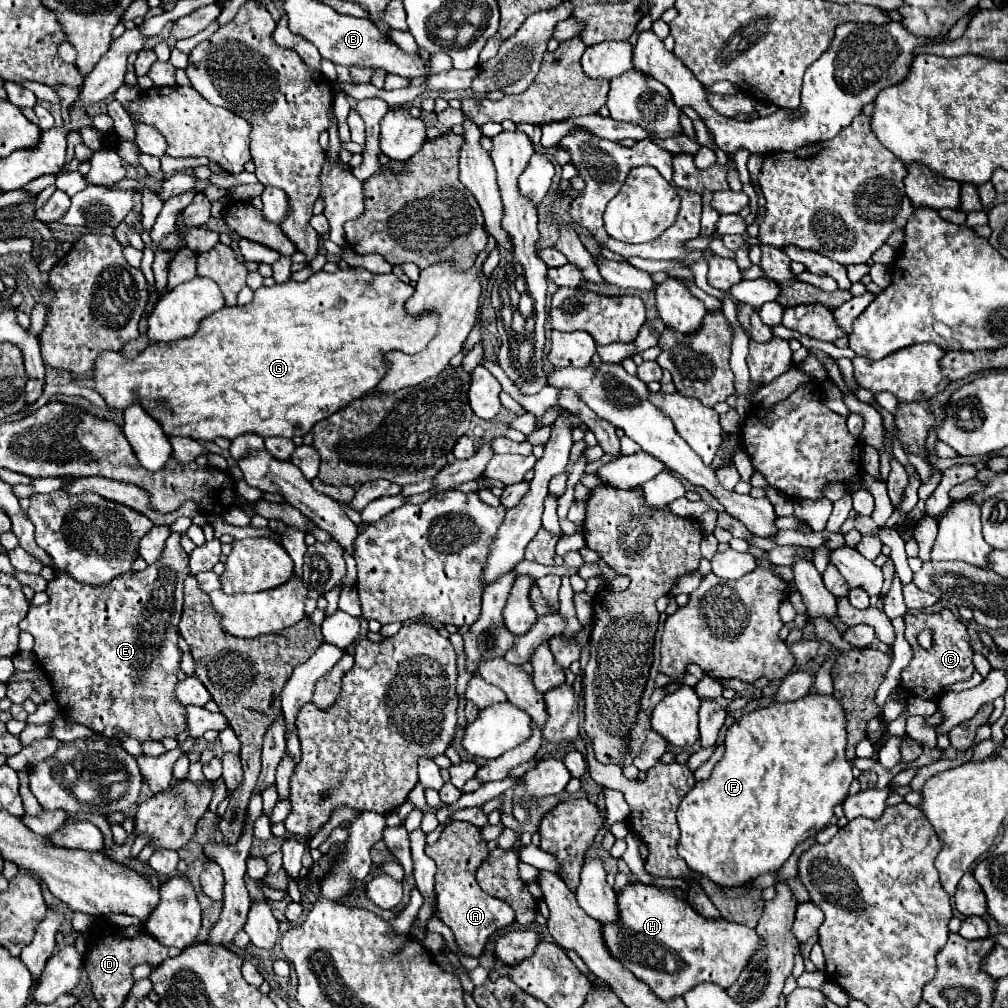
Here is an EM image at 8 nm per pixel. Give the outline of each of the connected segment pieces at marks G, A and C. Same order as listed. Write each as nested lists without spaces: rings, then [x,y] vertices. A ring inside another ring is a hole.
[[[352,268],[352,270],[338,270],[338,272],[316,272],[314,276],[310,276],[306,282],[294,282],[288,280],[286,284],[274,284],[272,288],[258,288],[254,292],[254,300],[246,306],[226,306],[224,310],[218,310],[216,314],[204,318],[200,322],[200,330],[190,336],[190,338],[180,338],[176,342],[154,342],[150,344],[146,350],[142,350],[134,360],[126,358],[122,352],[116,350],[102,350],[102,354],[98,354],[96,362],[94,362],[94,376],[92,376],[92,384],[94,390],[106,400],[106,404],[110,408],[118,408],[118,410],[126,410],[126,406],[132,406],[134,402],[138,402],[160,426],[168,436],[188,436],[194,440],[214,440],[218,436],[234,440],[240,434],[258,434],[262,438],[270,438],[270,436],[282,436],[282,438],[294,438],[294,436],[306,436],[312,426],[324,418],[328,418],[330,414],[338,412],[340,408],[344,408],[350,400],[356,400],[360,396],[364,396],[366,392],[374,390],[376,382],[382,380],[384,374],[384,354],[390,350],[402,350],[402,352],[420,352],[426,348],[426,344],[430,342],[430,338],[436,332],[438,326],[438,318],[434,314],[422,314],[422,316],[412,316],[404,310],[404,302],[412,296],[414,288],[410,284],[404,284],[402,280],[398,280],[394,274],[370,274],[362,268]]]
[[[450,822],[440,838],[432,844],[432,846],[426,846],[426,854],[436,862],[438,866],[438,872],[436,872],[436,886],[434,886],[434,892],[436,892],[436,916],[454,932],[454,942],[456,946],[460,948],[460,952],[464,956],[472,956],[472,958],[480,958],[486,944],[488,944],[488,938],[492,934],[496,934],[498,928],[506,928],[514,922],[514,910],[502,902],[502,900],[496,900],[492,896],[488,896],[476,882],[476,870],[478,870],[478,864],[482,864],[482,860],[488,856],[488,850],[486,850],[486,842],[480,838],[480,828],[476,828],[474,824],[470,822]]]
[[[944,608],[942,612],[936,612],[936,614],[924,614],[924,612],[906,614],[904,624],[906,624],[906,640],[912,646],[914,656],[912,656],[910,664],[902,670],[902,676],[900,676],[900,690],[902,692],[912,694],[912,696],[922,696],[926,700],[936,702],[946,692],[948,686],[972,678],[974,652],[970,648],[970,638],[968,638],[964,622],[958,616],[954,616],[952,610]],[[924,628],[930,628],[934,632],[934,644],[930,650],[916,648],[916,636]]]

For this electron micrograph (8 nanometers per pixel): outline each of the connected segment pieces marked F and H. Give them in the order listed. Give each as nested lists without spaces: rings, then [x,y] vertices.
[[[808,694],[794,702],[772,702],[766,708],[744,714],[726,730],[724,748],[724,756],[710,778],[696,782],[678,806],[678,826],[682,832],[678,854],[692,872],[710,878],[722,888],[734,888],[766,872],[780,870],[800,842],[830,822],[834,806],[848,796],[848,786],[854,776],[844,756],[844,710],[834,696]]]
[[[640,882],[628,884],[618,894],[618,906],[620,920],[612,926],[604,926],[606,946],[610,948],[610,954],[614,958],[618,958],[638,980],[646,982],[662,1000],[682,996],[686,990],[700,982],[714,982],[722,988],[728,988],[738,980],[738,976],[746,968],[746,962],[750,962],[750,958],[754,958],[762,946],[762,938],[758,938],[756,930],[736,922],[728,922],[724,918],[704,918],[688,902],[678,900],[668,888],[646,886]]]

